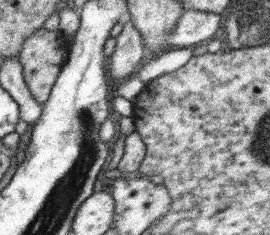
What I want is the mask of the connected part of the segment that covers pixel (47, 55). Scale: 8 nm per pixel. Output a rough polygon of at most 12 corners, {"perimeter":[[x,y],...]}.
{"perimeter":[[39,28],[19,63],[31,96],[45,104],[69,50]]}

